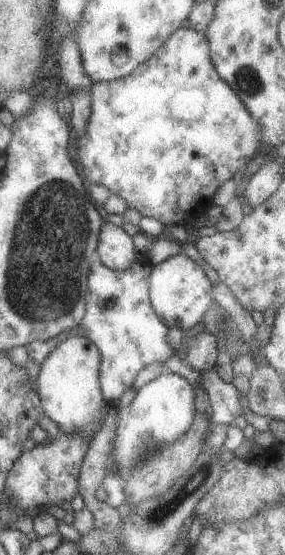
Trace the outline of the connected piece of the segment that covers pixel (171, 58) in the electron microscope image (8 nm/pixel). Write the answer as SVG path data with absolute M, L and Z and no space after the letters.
M179 27L172 32L155 53L147 60L137 65L127 76L116 81L107 81L91 84L90 88L90 115L88 116L84 133L77 140L75 152L76 162L81 164L81 174L93 184L104 186L110 194L125 200L127 207L135 208L142 217L151 217L162 225L174 224L186 226L191 219L203 217L205 211L212 205L212 196L215 189L243 166L253 166L260 156L260 126L251 118L247 109L237 95L218 77L209 58L208 42L203 33L192 28Z

